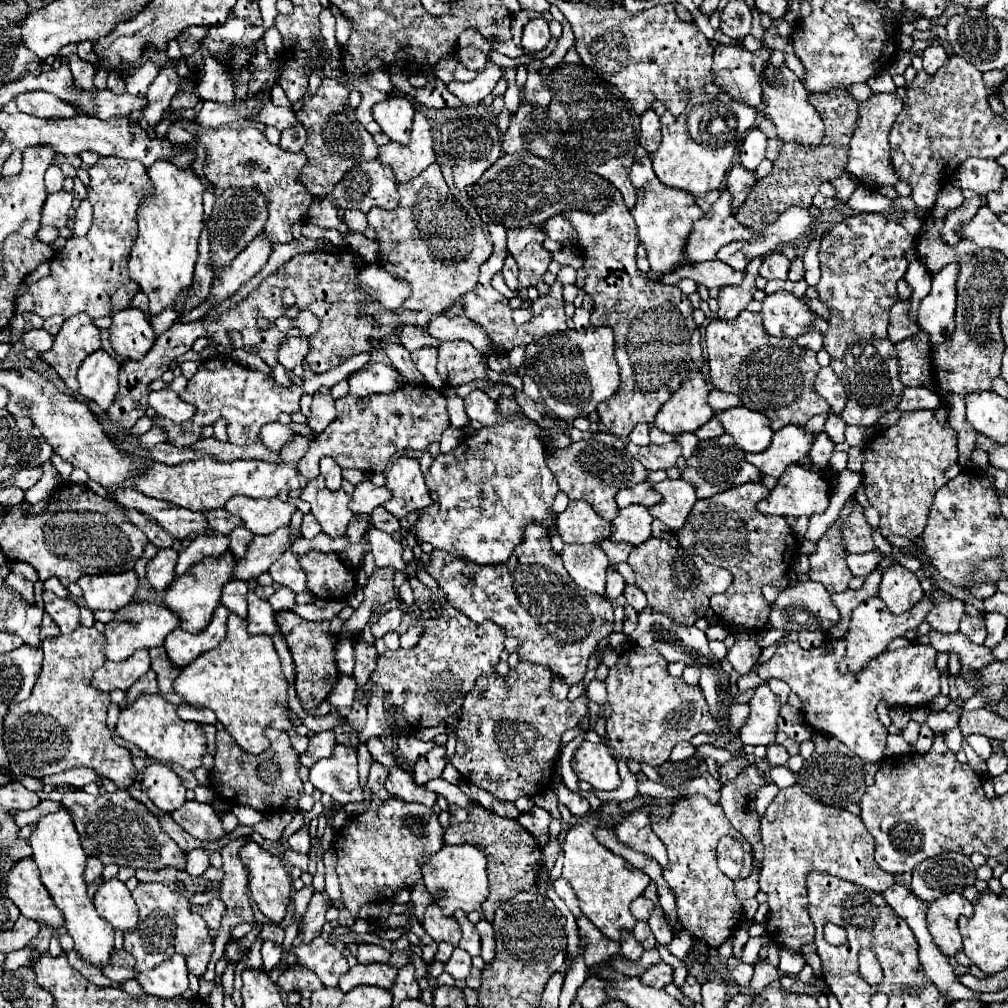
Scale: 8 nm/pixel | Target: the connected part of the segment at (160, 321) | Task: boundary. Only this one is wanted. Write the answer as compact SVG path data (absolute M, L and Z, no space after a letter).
M165 308L161 314L153 316L153 318L151 318L151 326L153 326L153 330L155 330L155 336L159 336L159 332L171 328L177 316L179 316L179 314L177 314L175 310L171 310L171 308Z

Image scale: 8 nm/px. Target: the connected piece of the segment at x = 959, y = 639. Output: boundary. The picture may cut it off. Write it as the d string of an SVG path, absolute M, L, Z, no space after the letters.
M931 630L929 640L931 640L931 646L937 652L953 652L953 654L957 654L957 658L961 662L961 670L977 670L977 668L983 668L985 664L993 662L991 648L987 648L985 644L971 642L961 632L943 634L943 632Z

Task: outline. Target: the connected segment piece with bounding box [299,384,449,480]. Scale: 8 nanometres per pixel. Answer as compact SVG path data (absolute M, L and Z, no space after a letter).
M403 384L397 392L375 394L375 396L367 396L367 398L353 398L353 396L339 398L339 400L335 400L335 408L337 408L335 422L331 422L319 434L319 438L311 444L309 452L301 458L299 472L307 480L317 478L319 476L319 460L323 456L331 456L341 468L357 468L357 470L363 470L367 474L385 472L385 468L387 468L387 464L389 464L389 460L395 452L405 450L405 448L425 450L431 442L441 440L441 432L445 428L449 428L449 416L447 416L445 404L447 404L445 396L429 384Z

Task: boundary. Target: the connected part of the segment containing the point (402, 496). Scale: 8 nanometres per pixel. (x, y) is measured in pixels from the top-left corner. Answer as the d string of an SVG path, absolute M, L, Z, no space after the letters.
M407 456L397 458L385 476L387 476L385 486L393 492L391 500L385 502L385 508L395 518L403 518L411 510L423 510L433 504L431 492L425 486L417 458Z

